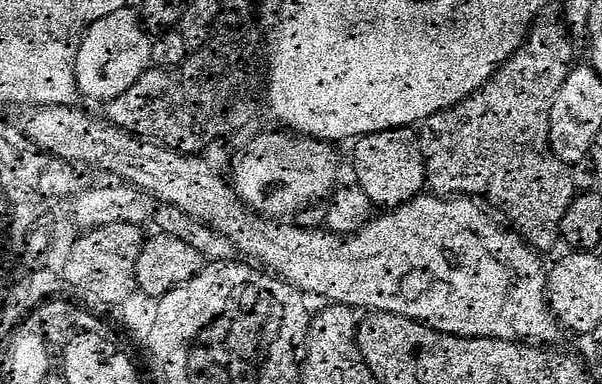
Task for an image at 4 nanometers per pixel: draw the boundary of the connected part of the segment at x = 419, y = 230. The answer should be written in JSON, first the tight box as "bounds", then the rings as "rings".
{"bounds":[19,104,559,346],"rings":[[[73,104],[34,107],[33,117],[20,121],[19,127],[42,153],[66,162],[82,160],[85,164],[94,164],[110,172],[118,181],[148,194],[154,201],[175,205],[192,220],[200,221],[228,238],[234,249],[242,252],[242,257],[260,262],[270,273],[289,281],[302,293],[314,292],[317,296],[326,296],[326,301],[348,304],[357,310],[394,312],[452,336],[486,336],[549,346],[559,333],[557,318],[549,306],[546,265],[541,265],[531,245],[524,244],[515,233],[500,228],[477,205],[480,203],[476,199],[461,194],[418,194],[406,204],[374,215],[350,236],[328,230],[316,232],[313,228],[296,228],[293,224],[285,224],[289,222],[257,215],[239,199],[232,183],[227,182],[226,177],[224,180],[216,176],[200,155],[174,152],[154,141],[140,140],[130,132],[95,120],[77,107]]]}

